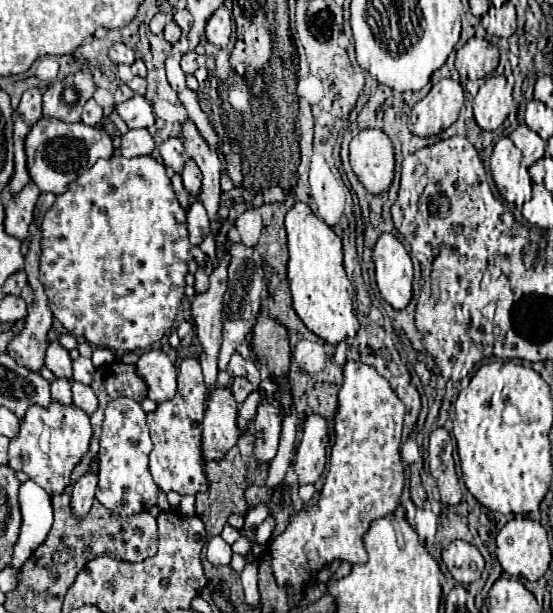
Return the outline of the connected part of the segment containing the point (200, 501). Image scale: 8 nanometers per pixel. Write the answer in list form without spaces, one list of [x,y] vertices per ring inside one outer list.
[[[241,434],[239,442],[227,452],[225,460],[221,462],[207,462],[205,464],[205,474],[209,480],[209,488],[205,492],[199,492],[195,496],[195,512],[203,520],[207,534],[221,534],[223,526],[227,524],[229,514],[235,512],[247,512],[249,504],[245,502],[245,490],[251,484],[265,484],[267,470],[257,468],[253,460],[253,434]]]

